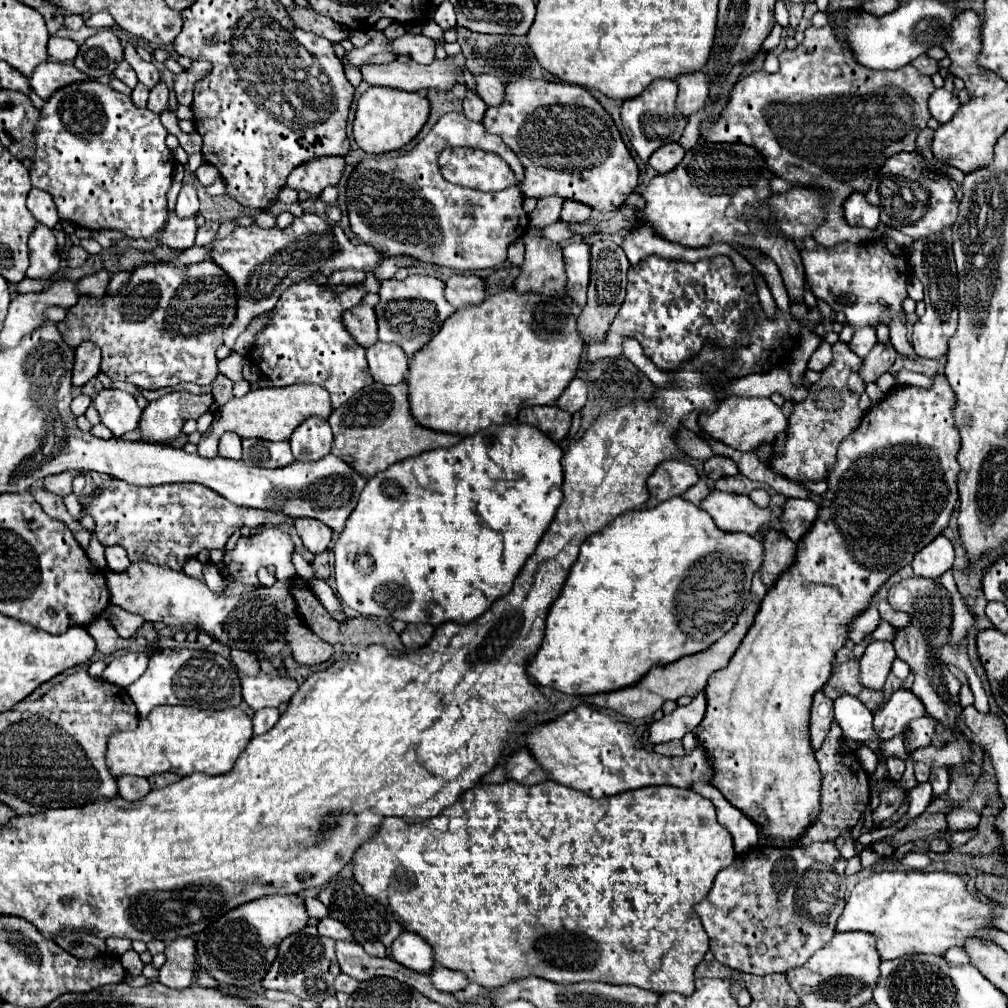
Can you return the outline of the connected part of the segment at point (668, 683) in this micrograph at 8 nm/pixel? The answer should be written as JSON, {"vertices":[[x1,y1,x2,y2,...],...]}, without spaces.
{"vertices":[[749,602,745,606,745,610,741,612,737,624,721,638,717,640,717,644,713,644,713,648,705,650,705,652,699,652,697,656,685,656,677,662,671,662,667,666,655,666,651,668,649,674,645,674,639,682,635,682,633,686,629,688,623,688,623,690,615,690,615,692,607,692,607,694,593,694,593,696,583,696,581,700,585,704,591,704,591,706,597,706,597,708,609,708,609,710,615,710,617,714,625,716,627,720,649,720,667,700,677,700,681,696,697,696,699,692,705,690,707,686,707,680,713,672,725,668,729,664,729,660,733,658,735,650,739,648,741,640,745,638,747,630,751,628,753,624,753,618,755,618,755,612,759,610,759,604,753,604]]}

